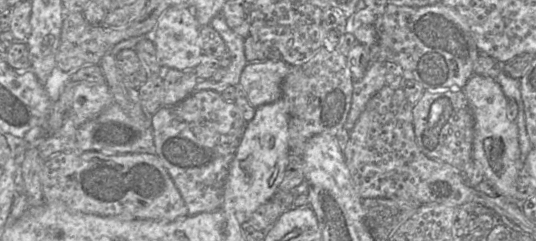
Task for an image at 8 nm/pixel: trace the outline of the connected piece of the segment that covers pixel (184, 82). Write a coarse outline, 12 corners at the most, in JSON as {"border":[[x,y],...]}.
{"border":[[164,69],[162,106],[195,92],[194,70]]}

